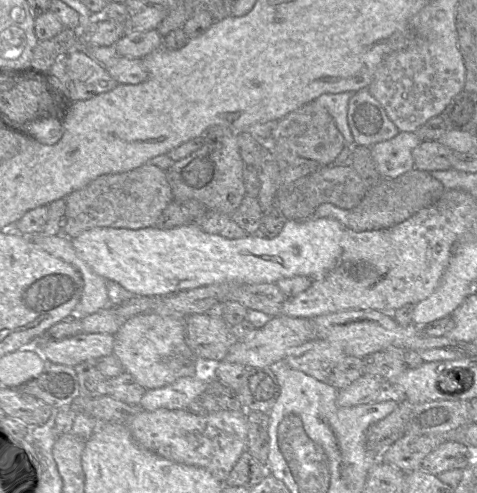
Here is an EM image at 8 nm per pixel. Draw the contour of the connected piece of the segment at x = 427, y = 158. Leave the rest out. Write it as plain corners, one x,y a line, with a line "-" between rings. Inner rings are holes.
438,140
421,141
412,151
414,168
427,172
448,170
451,168
453,152

